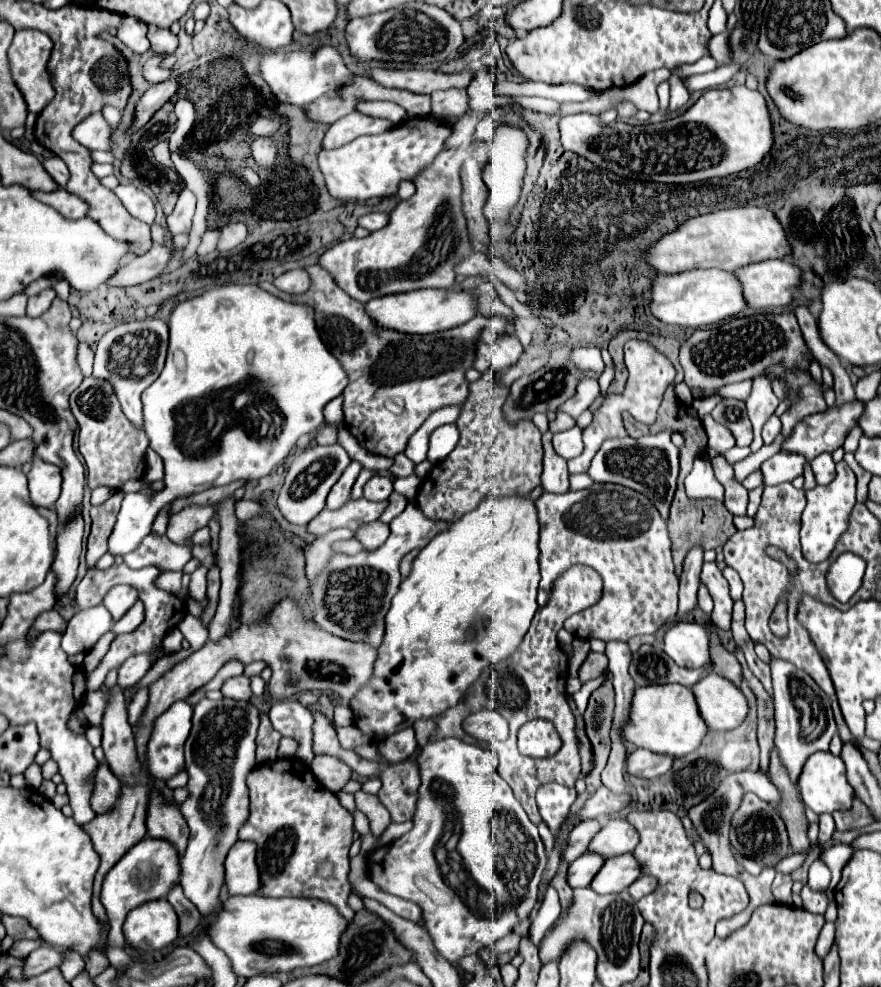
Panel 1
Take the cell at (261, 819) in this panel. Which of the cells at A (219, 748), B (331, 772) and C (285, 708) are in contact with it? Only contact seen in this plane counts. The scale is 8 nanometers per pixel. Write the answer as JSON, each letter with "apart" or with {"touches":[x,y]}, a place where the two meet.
{"A":{"touches":[248,802]},"B":{"touches":[319,781]},"C":{"touches":[300,761]}}

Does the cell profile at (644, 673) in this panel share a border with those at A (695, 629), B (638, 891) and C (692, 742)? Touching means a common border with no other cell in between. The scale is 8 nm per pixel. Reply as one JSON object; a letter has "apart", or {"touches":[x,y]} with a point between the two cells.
{"A":{"touches":[675,661]},"B":"apart","C":{"touches":[664,683]}}

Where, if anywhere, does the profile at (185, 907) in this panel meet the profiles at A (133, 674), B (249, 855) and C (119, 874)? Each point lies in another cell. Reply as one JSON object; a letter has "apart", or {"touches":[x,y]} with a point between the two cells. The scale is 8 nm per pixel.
{"A":"apart","B":"apart","C":{"touches":[170,890]}}

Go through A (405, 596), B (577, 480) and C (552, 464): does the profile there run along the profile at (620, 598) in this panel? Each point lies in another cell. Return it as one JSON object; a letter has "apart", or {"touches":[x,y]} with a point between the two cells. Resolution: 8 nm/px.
{"A":{"touches":[539,552]},"B":{"touches":[580,489]},"C":{"touches":[555,492]}}

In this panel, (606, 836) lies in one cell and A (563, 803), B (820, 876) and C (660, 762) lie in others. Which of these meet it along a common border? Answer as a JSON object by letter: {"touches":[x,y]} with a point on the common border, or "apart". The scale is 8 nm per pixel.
{"A":"apart","B":"apart","C":"apart"}

